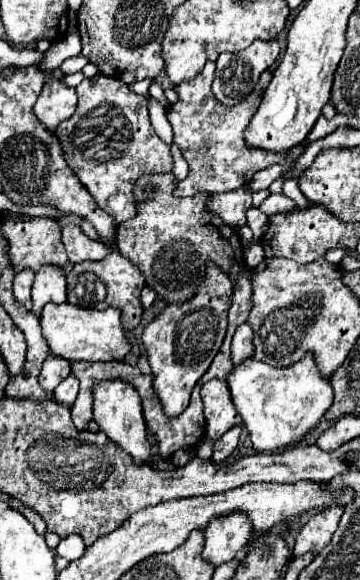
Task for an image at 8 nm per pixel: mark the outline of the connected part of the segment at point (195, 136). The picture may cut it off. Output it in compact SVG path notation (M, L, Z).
M209 62L193 80L185 80L183 84L175 86L173 90L177 92L179 100L177 104L167 106L167 120L173 126L173 136L175 136L173 142L179 146L185 162L189 164L189 176L183 182L179 182L173 192L177 198L195 196L197 192L231 192L243 188L249 184L255 172L271 164L277 164L287 156L287 152L273 154L265 150L245 148L245 140L243 140L243 132L261 102L261 90L269 86L273 74L269 70L263 72L263 76L259 78L259 94L255 86L243 104L229 108L219 104L211 92L213 70L215 70L215 62Z

